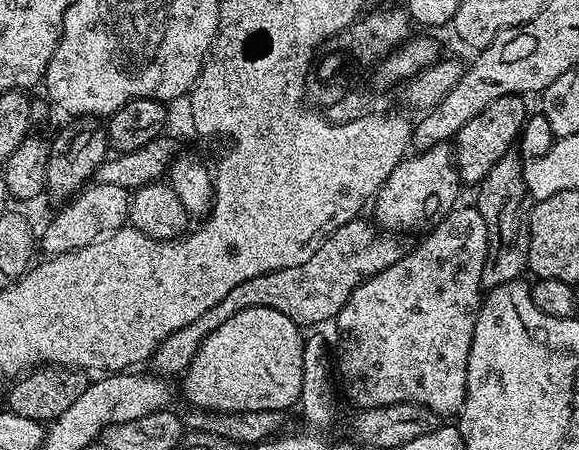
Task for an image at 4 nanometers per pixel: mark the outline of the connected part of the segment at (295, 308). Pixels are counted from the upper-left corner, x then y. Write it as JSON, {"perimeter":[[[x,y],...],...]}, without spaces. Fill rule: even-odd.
{"perimeter":[[[357,216],[346,224],[342,224],[342,228],[334,231],[321,244],[318,252],[314,252],[314,256],[310,256],[310,260],[306,260],[306,264],[266,272],[262,276],[252,277],[251,280],[242,280],[242,284],[238,284],[238,288],[226,292],[226,296],[222,296],[222,300],[218,300],[218,304],[214,304],[214,308],[209,308],[207,312],[199,314],[198,320],[193,320],[192,323],[185,324],[170,336],[166,336],[166,340],[162,340],[160,349],[150,359],[151,369],[160,376],[183,375],[197,351],[200,350],[200,341],[206,336],[210,336],[210,332],[214,332],[214,328],[226,324],[226,320],[230,320],[230,316],[234,316],[234,312],[242,312],[242,308],[262,308],[263,306],[274,308],[274,312],[282,312],[282,316],[290,316],[290,320],[294,320],[296,325],[301,328],[307,328],[307,326],[316,328],[319,327],[316,326],[319,322],[331,323],[335,319],[336,313],[346,304],[346,300],[350,300],[352,293],[362,283],[373,278],[378,272],[390,268],[390,264],[398,264],[398,260],[402,260],[402,256],[406,252],[406,245],[404,246],[403,242],[405,239],[401,235],[382,230],[371,221],[363,222],[362,219],[363,217]]]}

